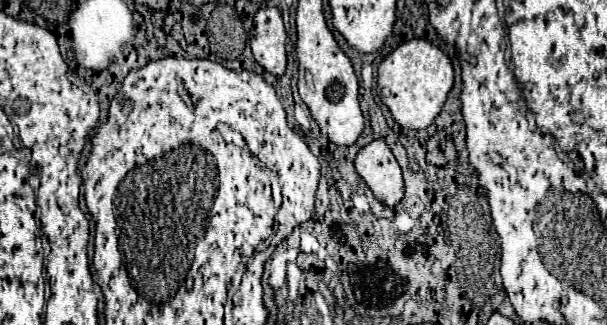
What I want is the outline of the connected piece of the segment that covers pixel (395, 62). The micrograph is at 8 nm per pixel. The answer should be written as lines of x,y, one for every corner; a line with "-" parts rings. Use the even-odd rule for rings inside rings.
412,39
408,43
402,43
396,51
392,51
378,67
378,89
388,89
390,95
382,97
384,105
390,109
392,117
406,129
426,129
442,111
446,97
454,85
454,67
448,55
444,55
436,45
432,45
426,39

